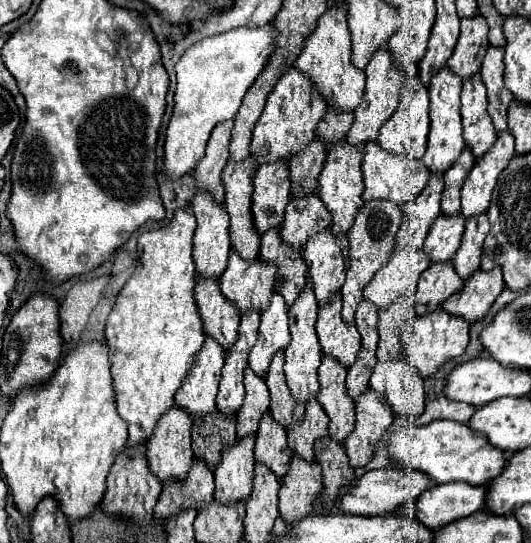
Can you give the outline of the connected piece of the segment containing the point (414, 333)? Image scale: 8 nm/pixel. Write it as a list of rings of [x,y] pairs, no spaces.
[[[443,309],[433,311],[431,315],[425,315],[423,319],[411,319],[411,323],[405,323],[403,327],[403,353],[423,379],[431,377],[447,361],[463,355],[467,345],[469,345],[467,323],[463,323],[463,319],[455,319],[453,315],[447,315],[447,311]]]

